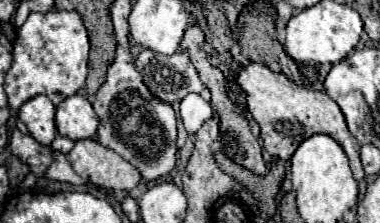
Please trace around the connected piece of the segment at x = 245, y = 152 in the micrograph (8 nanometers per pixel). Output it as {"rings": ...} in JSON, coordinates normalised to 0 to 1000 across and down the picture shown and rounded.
{"rings":[[[503,112],[492,139],[487,139],[487,166],[476,184],[476,220],[487,220],[503,256],[503,283],[513,291],[518,327],[524,327],[524,354],[534,363],[534,381],[555,408],[555,471],[566,480],[566,498],[576,507],[576,570],[582,570],[582,641],[587,641],[587,686],[629,731],[634,749],[650,749],[655,767],[666,767],[671,785],[697,785],[703,776],[703,749],[697,749],[697,722],[687,704],[687,650],[676,632],[676,614],[661,596],[661,570],[655,570],[655,543],[650,525],[639,516],[639,498],[597,435],[597,399],[592,399],[592,354],[587,354],[587,327],[561,300],[545,265],[545,238],[534,229],[534,139],[524,130],[524,112]]]}

